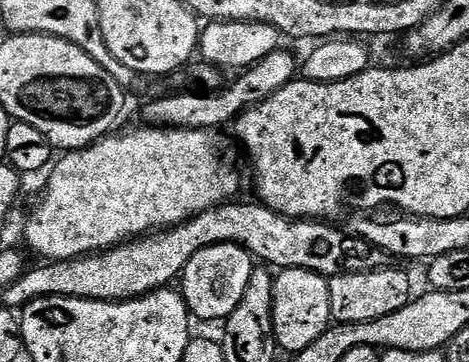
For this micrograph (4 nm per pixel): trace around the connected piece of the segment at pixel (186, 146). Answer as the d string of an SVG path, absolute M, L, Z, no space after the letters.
M147 123L141 124L141 129L128 129L125 133L121 131L113 132L111 135L101 137L99 141L88 145L84 149L74 149L63 154L64 157L51 166L52 174L48 177L48 186L44 189L44 198L40 201L40 206L32 213L32 218L28 221L28 226L24 229L24 237L28 240L28 245L36 253L41 253L41 258L48 261L69 261L72 257L84 257L90 253L99 253L101 249L113 249L116 245L122 245L126 241L133 240L141 235L147 235L153 231L163 231L171 229L173 225L181 225L183 221L188 221L194 215L212 208L214 205L223 205L231 202L232 197L240 189L240 177L228 165L220 162L218 154L212 150L212 141L207 132L203 129L166 129L163 127L153 127Z

